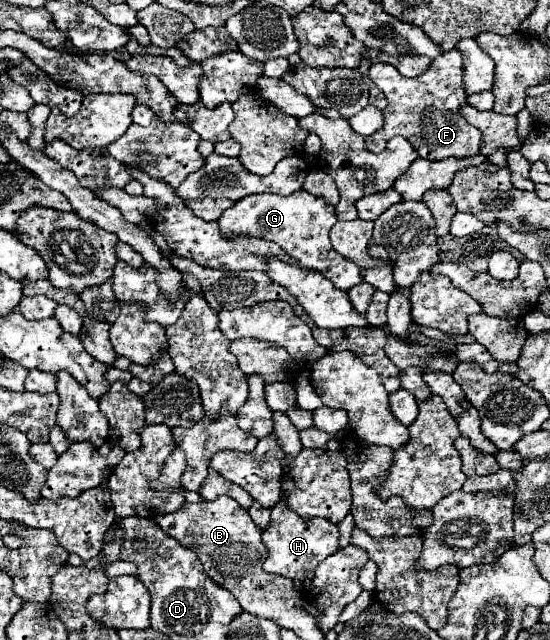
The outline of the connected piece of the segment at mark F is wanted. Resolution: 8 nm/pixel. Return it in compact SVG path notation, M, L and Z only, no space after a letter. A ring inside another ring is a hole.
M457 47L439 55L427 71L413 79L403 77L385 63L373 63L373 67L369 69L369 79L385 93L389 101L387 109L383 111L385 123L381 131L365 137L365 147L371 153L381 153L385 143L395 135L405 137L423 159L431 161L479 153L481 131L471 127L459 115L459 107L467 103L467 93L463 89L463 65Z

